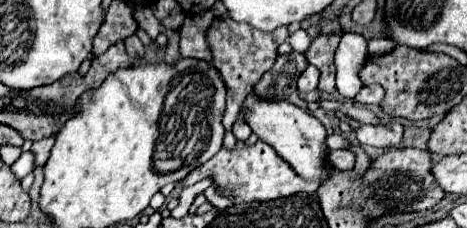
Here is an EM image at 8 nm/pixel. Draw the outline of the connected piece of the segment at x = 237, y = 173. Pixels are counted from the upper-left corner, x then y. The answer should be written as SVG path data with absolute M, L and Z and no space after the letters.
M257 141L253 147L243 147L243 149L225 149L221 147L221 151L209 159L207 163L203 163L201 167L193 169L183 183L185 185L193 185L205 177L213 177L213 181L217 183L217 187L227 187L233 191L235 195L235 203L251 203L251 201L271 201L271 199L281 199L281 197L289 197L293 193L305 191L305 193L313 193L317 191L319 183L317 181L305 181L301 177L297 177L297 173L289 167L289 163L285 163L275 151L273 147L269 147L263 141Z

